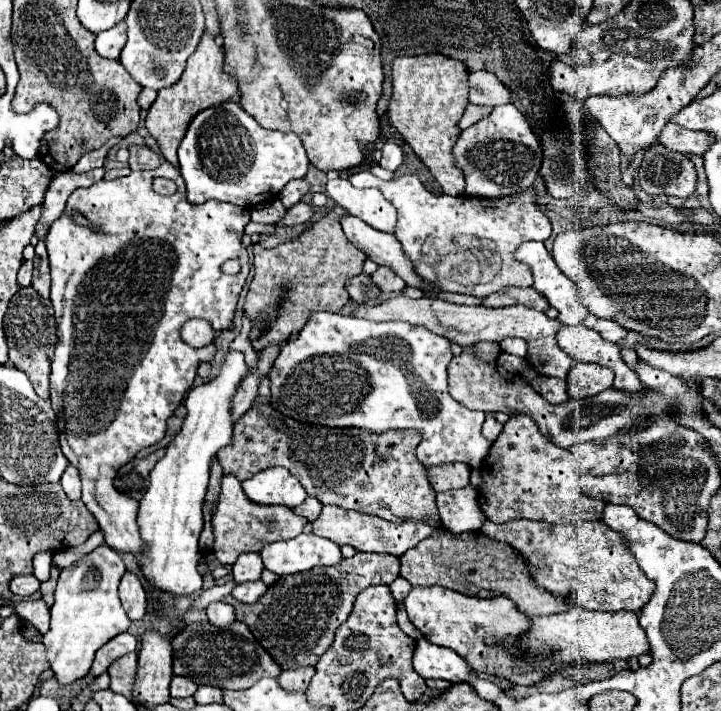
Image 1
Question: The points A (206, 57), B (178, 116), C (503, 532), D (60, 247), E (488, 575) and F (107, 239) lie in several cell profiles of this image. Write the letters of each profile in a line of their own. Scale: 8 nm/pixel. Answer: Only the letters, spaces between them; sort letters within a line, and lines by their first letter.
A B
C
D F
E

